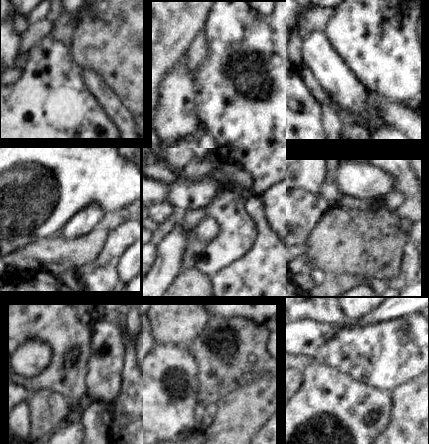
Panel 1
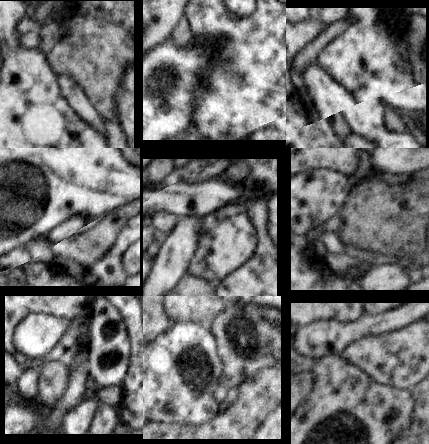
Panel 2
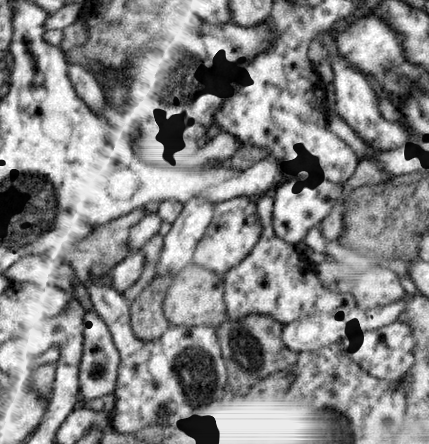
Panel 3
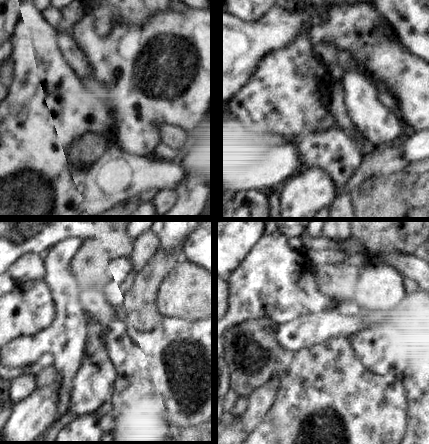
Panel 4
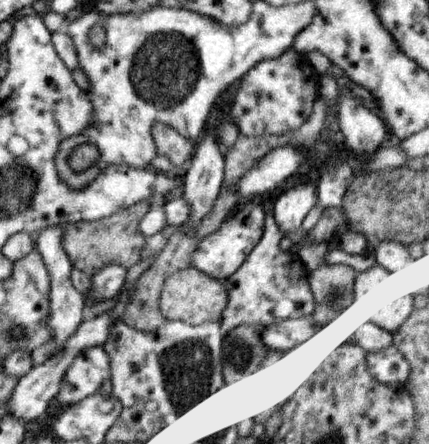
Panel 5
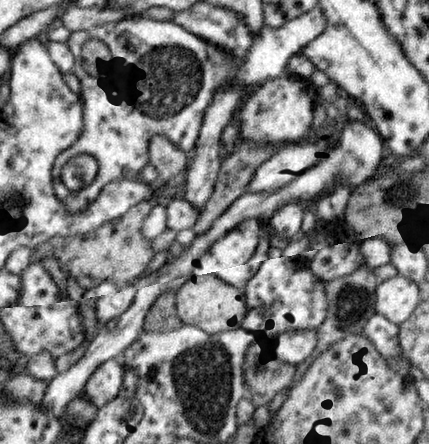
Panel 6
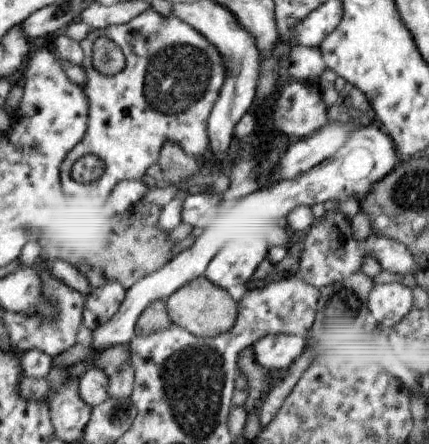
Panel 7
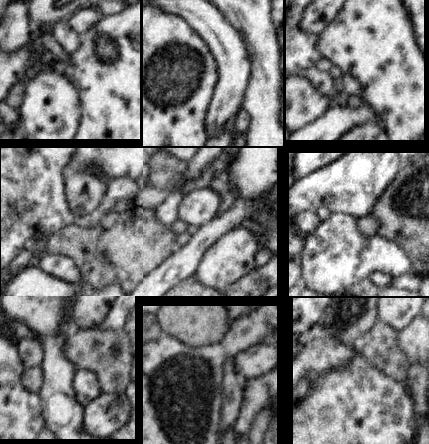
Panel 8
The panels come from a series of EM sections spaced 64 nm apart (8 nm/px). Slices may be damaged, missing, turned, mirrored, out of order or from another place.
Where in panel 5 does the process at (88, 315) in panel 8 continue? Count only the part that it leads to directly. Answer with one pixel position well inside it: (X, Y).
(106, 284)

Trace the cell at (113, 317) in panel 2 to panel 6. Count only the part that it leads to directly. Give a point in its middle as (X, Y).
(104, 385)

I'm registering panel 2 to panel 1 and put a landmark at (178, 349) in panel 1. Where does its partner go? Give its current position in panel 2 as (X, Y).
(193, 331)

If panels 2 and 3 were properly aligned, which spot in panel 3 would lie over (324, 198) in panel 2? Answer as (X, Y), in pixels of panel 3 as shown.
(312, 204)

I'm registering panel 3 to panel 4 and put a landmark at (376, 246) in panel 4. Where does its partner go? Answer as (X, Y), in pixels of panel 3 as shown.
(378, 249)

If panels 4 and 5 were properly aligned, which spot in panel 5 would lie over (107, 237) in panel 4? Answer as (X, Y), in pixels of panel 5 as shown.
(107, 239)

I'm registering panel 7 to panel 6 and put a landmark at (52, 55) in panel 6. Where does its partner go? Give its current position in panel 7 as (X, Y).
(62, 52)

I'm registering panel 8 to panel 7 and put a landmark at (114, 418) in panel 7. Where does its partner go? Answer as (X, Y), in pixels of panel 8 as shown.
(106, 413)

